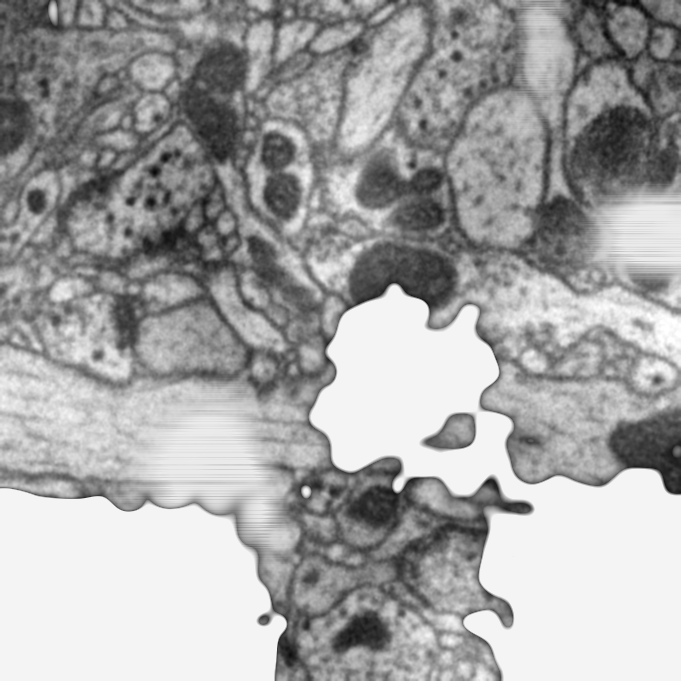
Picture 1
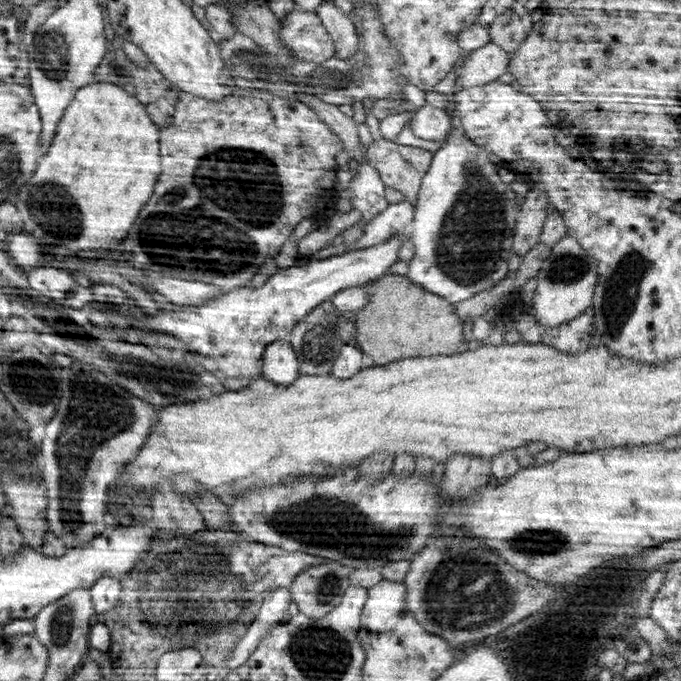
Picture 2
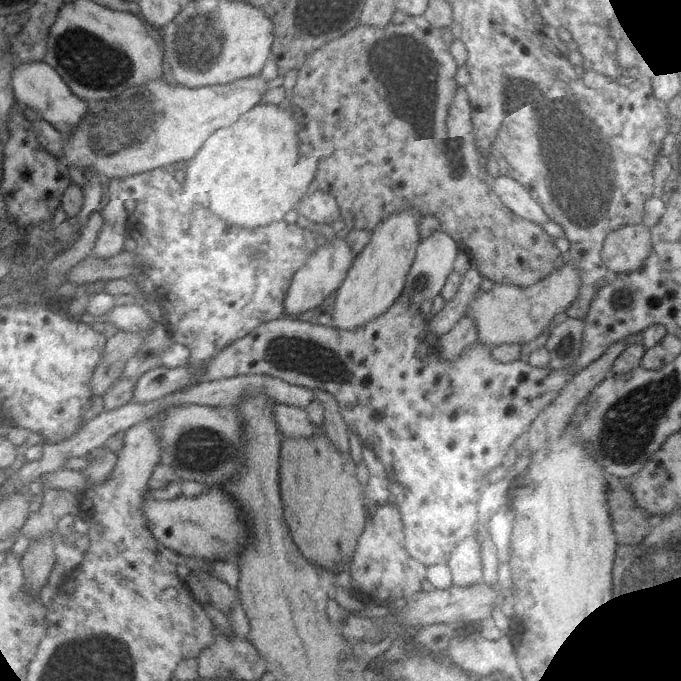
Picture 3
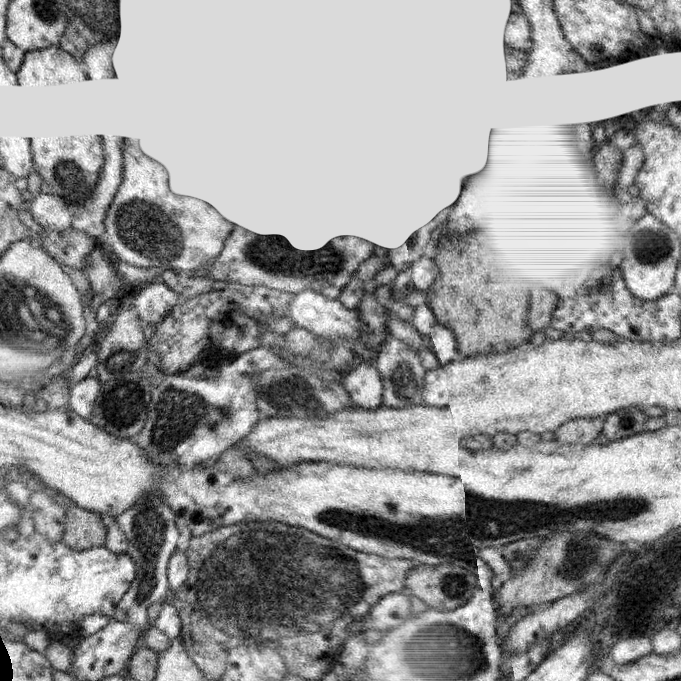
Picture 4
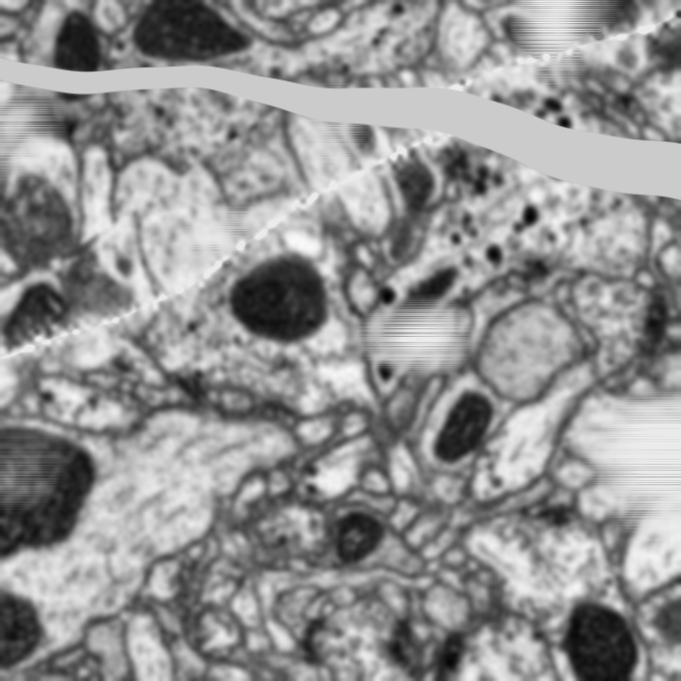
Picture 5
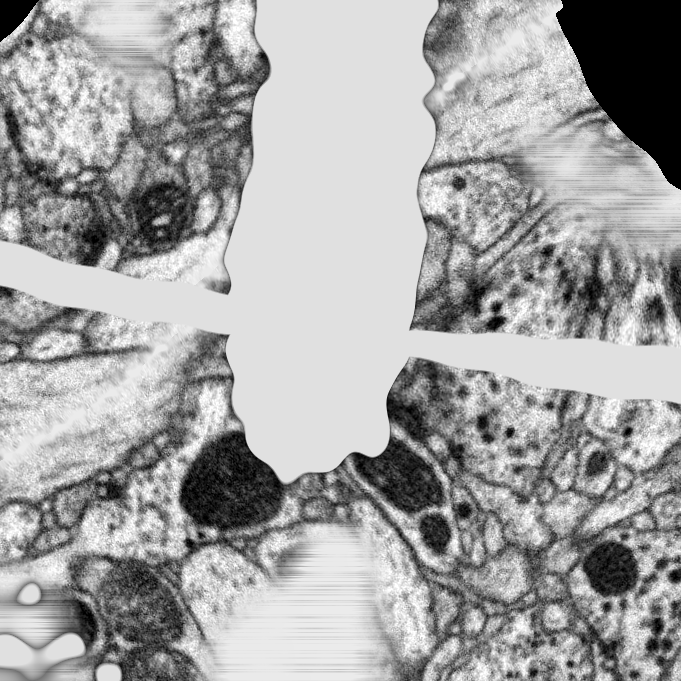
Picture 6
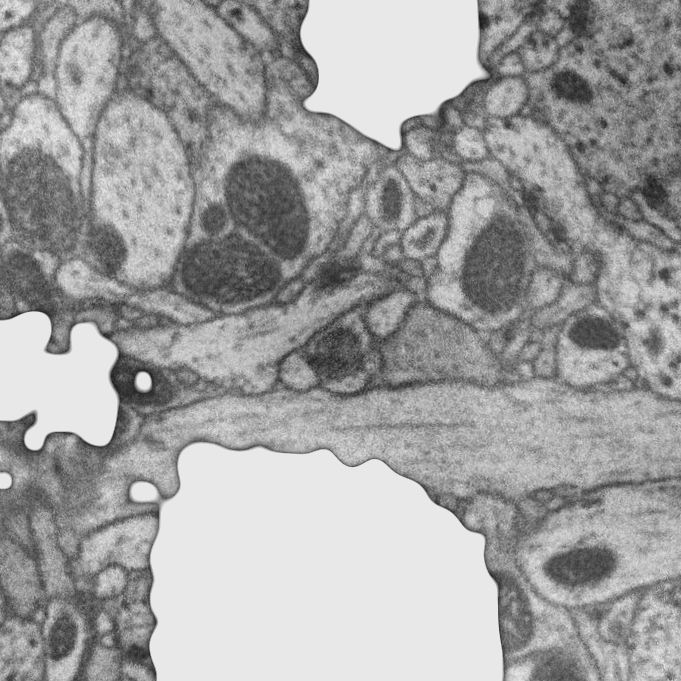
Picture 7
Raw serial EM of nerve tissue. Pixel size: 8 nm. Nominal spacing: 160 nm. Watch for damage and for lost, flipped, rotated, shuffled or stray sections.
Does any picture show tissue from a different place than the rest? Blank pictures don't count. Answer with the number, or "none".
none

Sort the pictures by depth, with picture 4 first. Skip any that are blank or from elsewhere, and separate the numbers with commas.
4, 2, 7, 1, 6, 5, 3

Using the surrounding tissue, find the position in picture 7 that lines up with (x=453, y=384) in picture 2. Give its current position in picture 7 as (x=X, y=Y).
(x=475, y=415)

